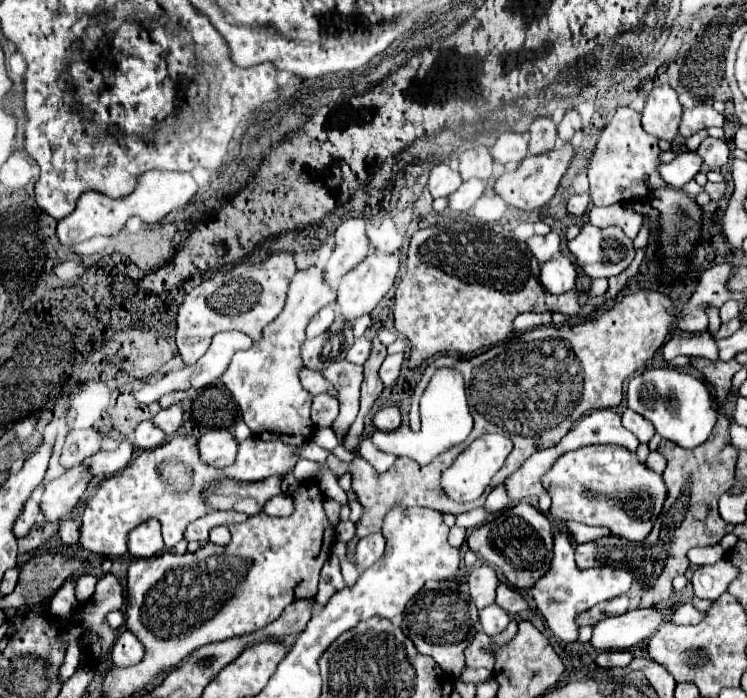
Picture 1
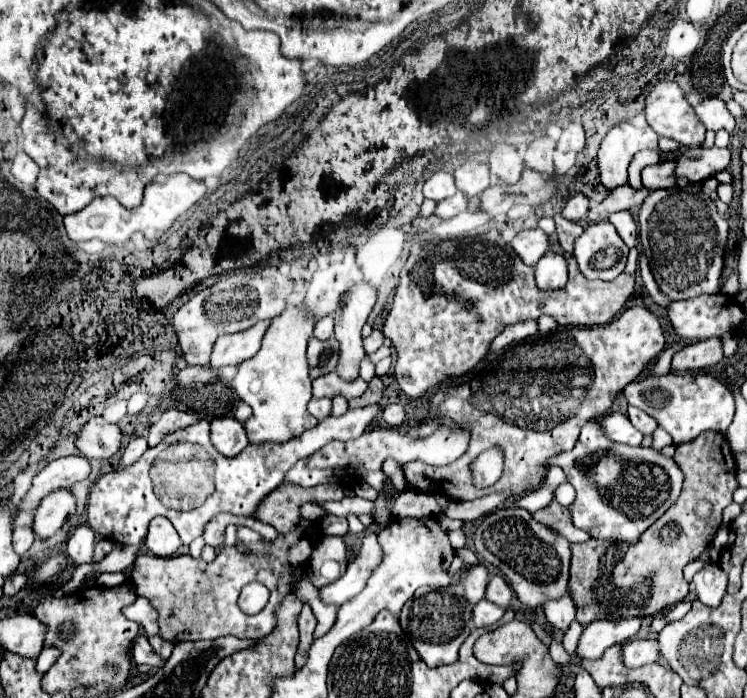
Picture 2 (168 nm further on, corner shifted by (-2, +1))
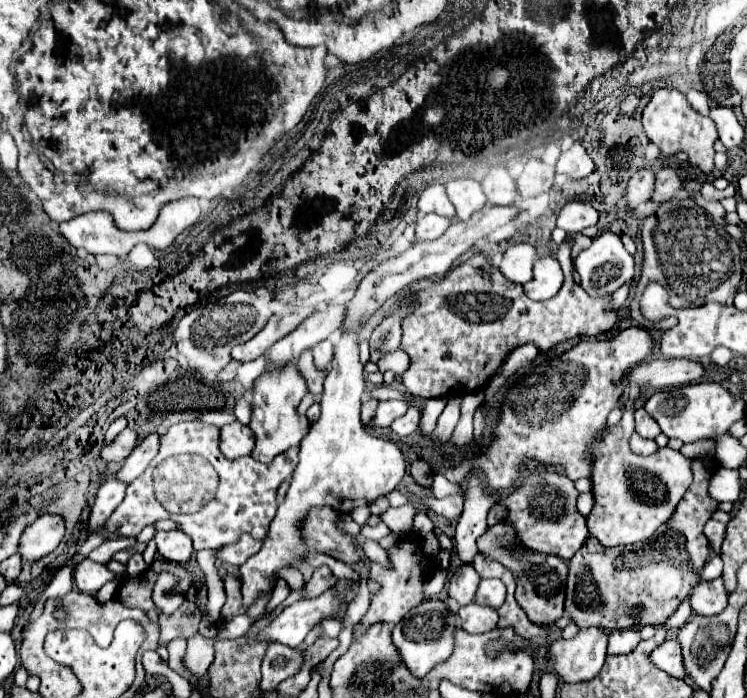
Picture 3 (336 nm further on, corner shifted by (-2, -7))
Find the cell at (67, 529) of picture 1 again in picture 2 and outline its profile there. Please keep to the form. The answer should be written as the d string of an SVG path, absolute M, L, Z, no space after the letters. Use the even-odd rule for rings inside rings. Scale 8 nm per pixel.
M78 527L70 539L68 539L68 557L82 565L82 563L92 563L92 551L94 551L94 531L90 527Z

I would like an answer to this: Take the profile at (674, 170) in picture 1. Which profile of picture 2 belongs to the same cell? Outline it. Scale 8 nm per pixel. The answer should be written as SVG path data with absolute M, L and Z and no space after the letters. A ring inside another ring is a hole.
M662 159L656 165L650 165L642 171L642 185L650 191L654 189L668 189L678 183L672 173L676 171L676 159Z

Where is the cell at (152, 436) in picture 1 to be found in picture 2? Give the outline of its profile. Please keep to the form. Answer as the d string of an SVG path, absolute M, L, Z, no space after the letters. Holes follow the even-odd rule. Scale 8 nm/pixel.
M132 437L132 441L128 443L128 447L122 453L120 463L114 469L124 469L128 465L132 465L134 461L138 461L142 457L142 453L148 449L148 441L144 441L144 437Z

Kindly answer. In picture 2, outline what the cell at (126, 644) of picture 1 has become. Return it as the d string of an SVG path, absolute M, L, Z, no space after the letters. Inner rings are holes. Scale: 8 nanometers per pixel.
M140 635L136 637L136 641L132 643L132 663L140 665L140 663L146 663L150 667L160 667L162 665L162 659L154 653L152 645L148 643L146 635Z

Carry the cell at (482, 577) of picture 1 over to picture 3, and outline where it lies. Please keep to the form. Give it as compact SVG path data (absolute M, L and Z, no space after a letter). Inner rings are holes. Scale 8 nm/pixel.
M460 565L458 571L446 583L448 597L456 599L458 605L468 605L474 601L478 583L480 583L480 575L472 569L472 565Z

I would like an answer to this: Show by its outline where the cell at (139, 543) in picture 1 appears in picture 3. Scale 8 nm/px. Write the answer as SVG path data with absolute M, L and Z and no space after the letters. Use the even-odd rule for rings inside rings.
M158 531L154 537L158 545L158 553L166 561L176 561L176 563L186 563L194 549L192 549L192 539L186 533L180 531Z

